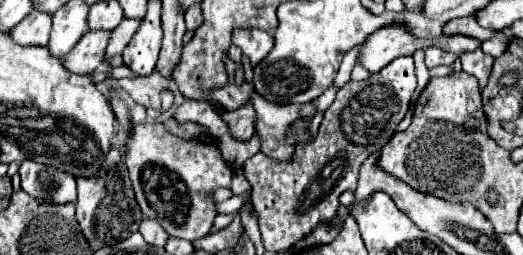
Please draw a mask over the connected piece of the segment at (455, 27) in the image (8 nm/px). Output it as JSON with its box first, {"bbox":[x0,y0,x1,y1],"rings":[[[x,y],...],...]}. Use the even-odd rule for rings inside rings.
{"bbox":[444,16,494,40],"rings":[[[468,16],[468,18],[454,18],[454,20],[450,20],[444,26],[444,34],[464,34],[464,36],[472,36],[476,40],[486,40],[494,32],[480,28],[478,22],[474,20],[474,16]]]}

